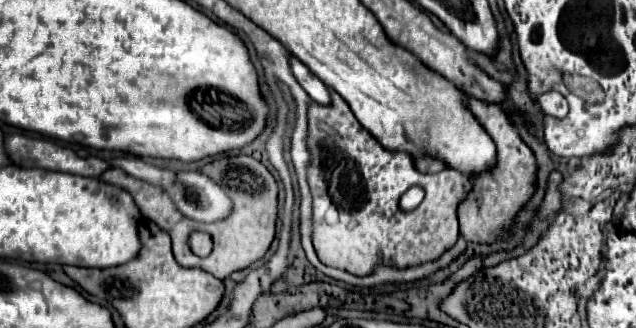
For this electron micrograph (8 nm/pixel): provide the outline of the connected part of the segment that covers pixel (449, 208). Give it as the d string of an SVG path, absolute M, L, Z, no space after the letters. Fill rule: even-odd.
M329 90L329 96L329 106L311 102L307 112L307 150L311 154L307 182L313 196L313 246L319 260L327 266L347 270L357 276L369 274L369 270L377 264L405 268L435 260L457 240L457 202L461 202L465 192L469 192L469 178L455 168L437 174L421 174L407 152L383 148L371 132L355 120L351 108L337 92ZM415 184L425 188L425 198L415 210L401 212L399 198Z

